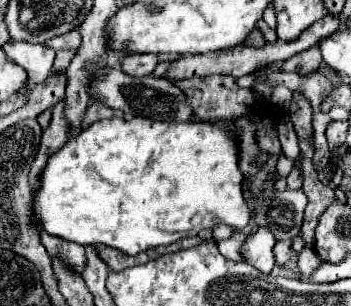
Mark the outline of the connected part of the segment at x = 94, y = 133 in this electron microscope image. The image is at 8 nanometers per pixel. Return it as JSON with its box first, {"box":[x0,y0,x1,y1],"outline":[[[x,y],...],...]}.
{"box":[33,117,251,255],"outline":[[[133,117],[131,121],[125,119],[105,119],[105,121],[95,121],[87,129],[83,129],[79,135],[69,137],[69,141],[55,151],[45,169],[41,171],[37,191],[33,195],[33,219],[37,221],[37,229],[43,229],[49,235],[61,237],[65,241],[75,241],[79,245],[107,245],[113,249],[119,249],[121,253],[127,255],[137,255],[141,251],[147,251],[151,247],[159,245],[169,245],[181,239],[183,235],[197,235],[201,229],[211,229],[219,223],[231,225],[233,229],[243,229],[249,219],[251,211],[243,199],[241,193],[241,171],[237,165],[237,141],[233,141],[233,129],[229,125],[207,125],[207,123],[197,123],[197,121],[151,121],[145,117]]]}

